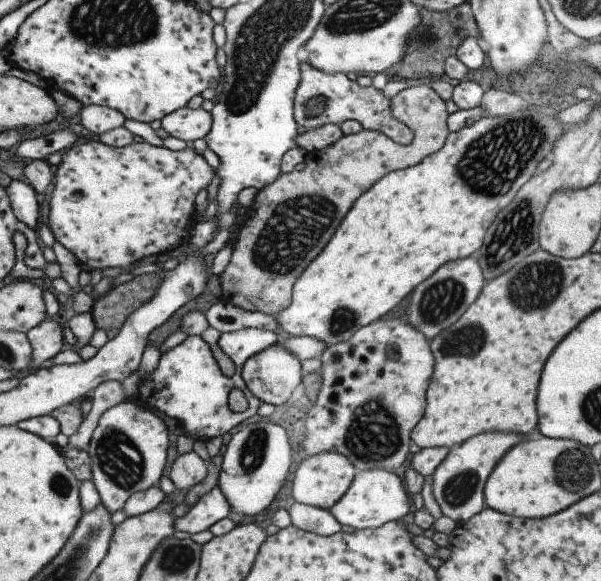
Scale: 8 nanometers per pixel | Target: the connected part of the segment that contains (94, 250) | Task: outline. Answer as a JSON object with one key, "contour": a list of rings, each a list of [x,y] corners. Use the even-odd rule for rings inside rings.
{"contour":[[[101,141],[72,146],[61,155],[53,174],[47,226],[54,240],[69,250],[83,269],[129,268],[144,257],[187,242],[195,219],[196,194],[211,182],[213,175],[214,170],[191,147],[172,151],[145,141],[132,141],[123,147],[110,147]]]}

